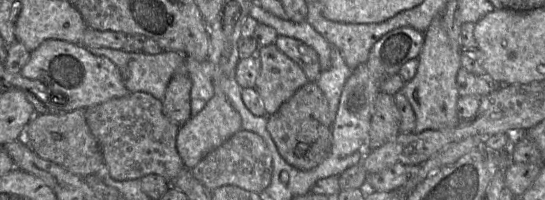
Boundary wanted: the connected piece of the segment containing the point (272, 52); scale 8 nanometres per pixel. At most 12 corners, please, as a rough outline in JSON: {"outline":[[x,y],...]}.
{"outline":[[274,44],[259,47],[254,89],[272,115],[309,80]]}

